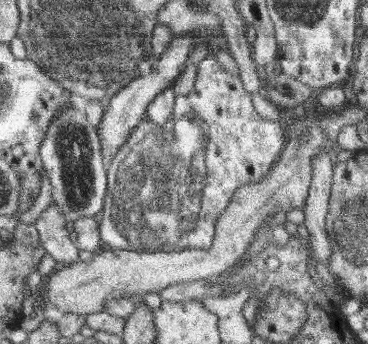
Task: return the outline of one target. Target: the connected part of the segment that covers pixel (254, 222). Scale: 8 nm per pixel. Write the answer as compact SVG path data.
M317 117L314 122L303 121L303 129L313 128L311 141L306 141L305 134L303 139L297 139L297 135L301 133L301 121L296 123L297 129L295 131L293 129L289 147L283 151L270 174L264 176L258 183L245 185L237 191L226 213L218 218L215 241L209 249L143 253L131 249L111 250L104 247L98 253L94 253L89 262L77 261L57 266L49 275L42 294L39 294L40 302L42 304L50 302L63 314L71 312L85 317L89 313L107 311L105 302L111 298L123 296L136 299L137 295L159 293L167 286L188 284L195 280L210 278L212 275L218 276L233 267L244 255L248 255L251 244L257 238L257 231L266 225L267 219L274 217L278 211L287 213L293 210L293 207L305 209L315 171L312 158L322 151L329 153L333 147L333 141L317 126L319 122Z

